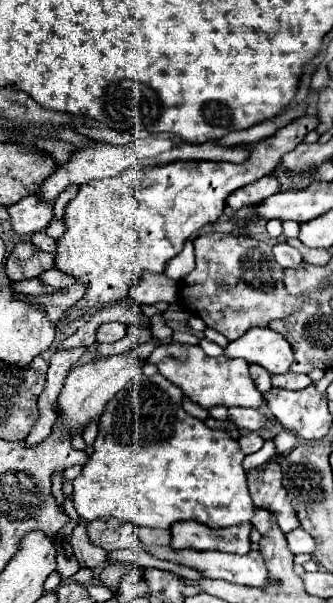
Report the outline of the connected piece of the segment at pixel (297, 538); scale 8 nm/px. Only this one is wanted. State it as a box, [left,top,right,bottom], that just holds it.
[286,529,314,555]

